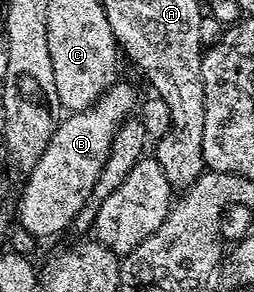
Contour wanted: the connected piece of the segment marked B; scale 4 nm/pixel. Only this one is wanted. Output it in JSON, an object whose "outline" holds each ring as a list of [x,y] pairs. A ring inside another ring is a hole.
{"outline":[[[115,80],[92,107],[71,112],[59,120],[48,147],[44,147],[44,155],[40,155],[36,167],[25,178],[17,224],[33,237],[54,237],[69,230],[78,212],[89,201],[90,192],[96,187],[96,179],[110,154],[114,132],[136,109],[134,89],[122,80]]]}

